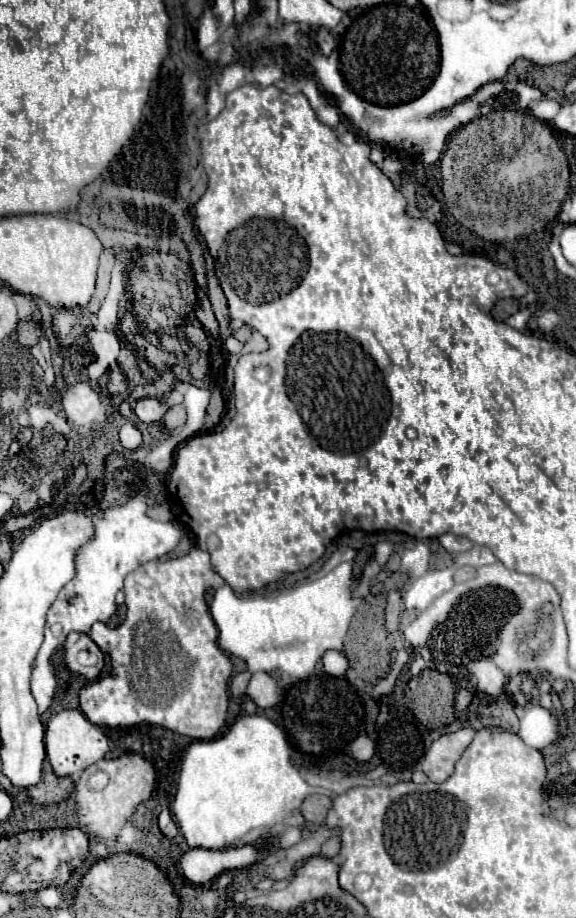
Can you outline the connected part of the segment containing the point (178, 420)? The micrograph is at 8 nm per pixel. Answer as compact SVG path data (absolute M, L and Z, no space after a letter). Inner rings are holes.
M183 405L171 407L171 409L165 413L165 417L163 417L163 425L165 425L167 429L177 429L177 427L181 427L183 423L185 423L185 409L183 409Z

